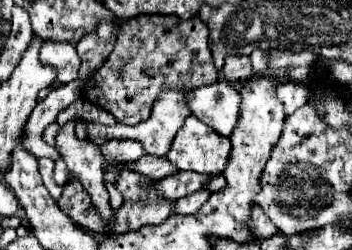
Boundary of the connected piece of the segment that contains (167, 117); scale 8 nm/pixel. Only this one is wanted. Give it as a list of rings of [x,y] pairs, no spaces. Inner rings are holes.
[[[168,89],[166,93],[160,93],[154,101],[152,115],[146,121],[134,127],[122,123],[108,127],[108,135],[118,139],[136,139],[144,145],[146,153],[166,155],[178,129],[190,115],[190,109],[182,105],[182,97],[186,97],[186,91],[180,89]]]

